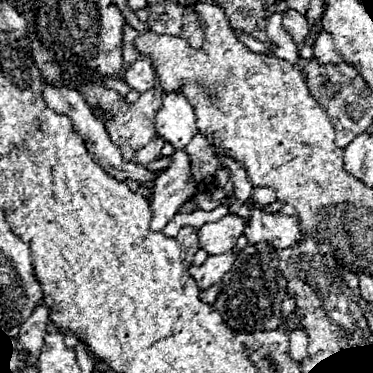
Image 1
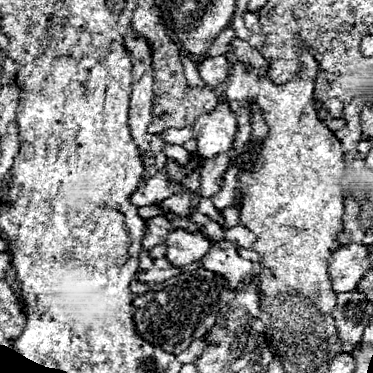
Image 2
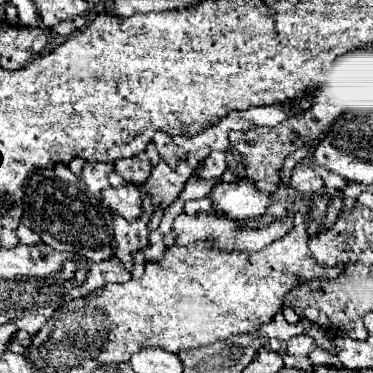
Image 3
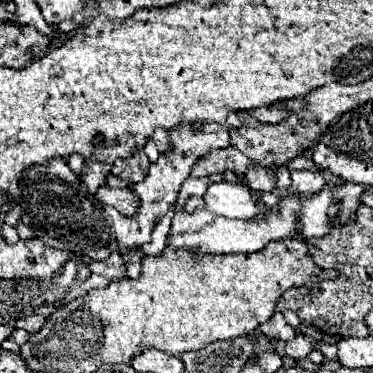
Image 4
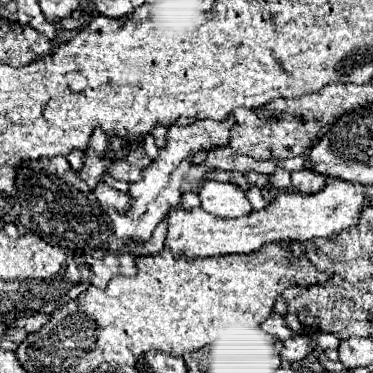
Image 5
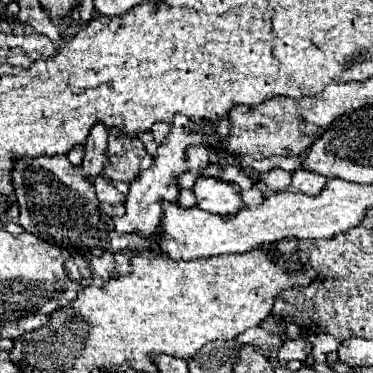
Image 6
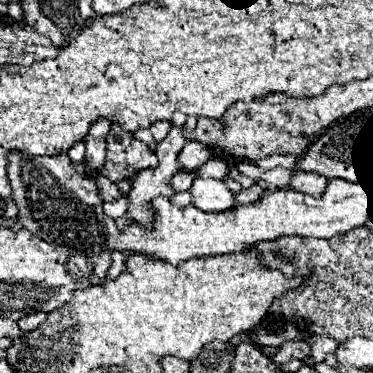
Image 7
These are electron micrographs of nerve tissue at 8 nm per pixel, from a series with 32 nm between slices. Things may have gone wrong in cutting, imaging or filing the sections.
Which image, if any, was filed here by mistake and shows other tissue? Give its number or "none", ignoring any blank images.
none

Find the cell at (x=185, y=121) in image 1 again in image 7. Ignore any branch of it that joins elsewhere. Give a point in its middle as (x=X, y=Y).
(x=212, y=196)

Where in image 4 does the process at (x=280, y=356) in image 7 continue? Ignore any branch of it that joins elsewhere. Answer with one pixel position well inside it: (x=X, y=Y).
(x=301, y=346)

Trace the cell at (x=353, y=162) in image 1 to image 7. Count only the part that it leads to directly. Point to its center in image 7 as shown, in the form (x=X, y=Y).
(x=175, y=369)

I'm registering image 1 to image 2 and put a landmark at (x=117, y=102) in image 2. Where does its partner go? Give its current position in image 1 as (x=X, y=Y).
(x=81, y=158)

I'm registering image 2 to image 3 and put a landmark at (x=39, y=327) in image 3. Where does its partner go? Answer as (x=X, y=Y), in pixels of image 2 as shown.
(x=279, y=368)

